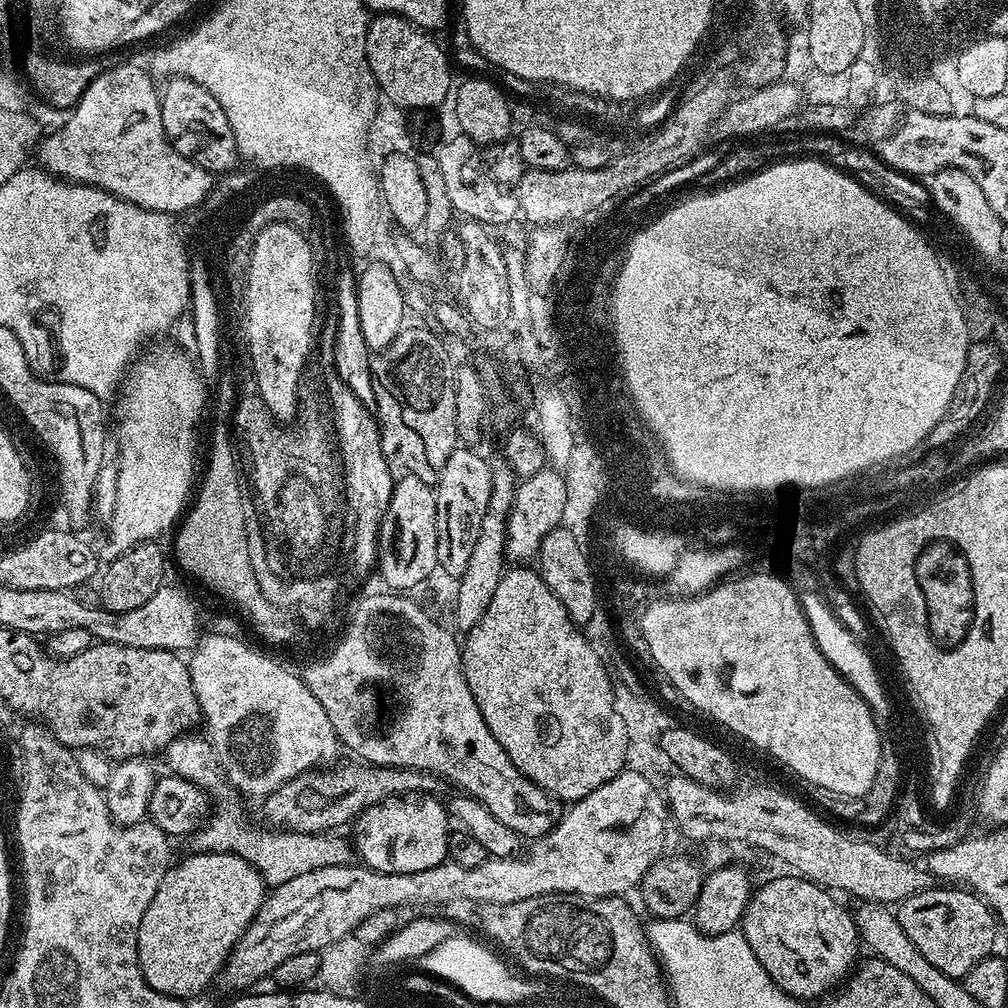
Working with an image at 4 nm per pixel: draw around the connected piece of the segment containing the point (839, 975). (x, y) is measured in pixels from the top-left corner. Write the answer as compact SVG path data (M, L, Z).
M799 874L787 875L776 876L753 891L742 931L754 958L782 991L801 1002L816 1002L829 995L857 963L856 955L862 952L860 932L853 913L847 912L829 889Z

